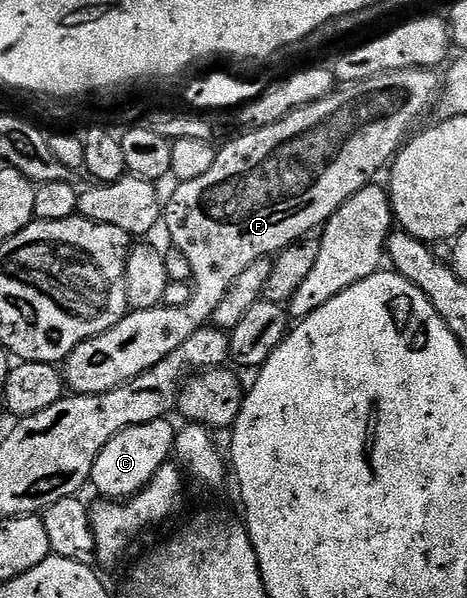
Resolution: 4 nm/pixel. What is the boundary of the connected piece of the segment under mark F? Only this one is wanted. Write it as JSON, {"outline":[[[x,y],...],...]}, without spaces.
{"outline":[[[397,69],[396,71],[388,71],[381,73],[375,77],[369,77],[363,81],[357,81],[351,85],[342,85],[335,88],[333,93],[328,94],[324,99],[320,99],[316,103],[308,103],[304,107],[300,107],[296,111],[289,113],[284,119],[280,119],[271,125],[265,125],[259,129],[253,129],[250,133],[243,133],[235,136],[233,139],[225,142],[226,146],[221,146],[216,155],[216,163],[212,163],[211,169],[206,174],[200,175],[200,179],[192,179],[191,181],[183,181],[175,184],[173,187],[174,194],[167,200],[164,205],[164,229],[170,232],[173,248],[182,250],[185,253],[188,263],[192,267],[192,288],[188,303],[184,303],[184,307],[159,307],[157,309],[136,309],[127,312],[126,316],[120,318],[108,331],[104,331],[100,335],[90,337],[84,343],[80,343],[66,357],[64,362],[64,385],[71,394],[79,393],[107,393],[116,387],[126,385],[132,379],[136,379],[141,373],[146,373],[152,367],[156,367],[156,363],[163,361],[168,355],[172,355],[172,351],[176,351],[176,347],[180,347],[180,343],[184,343],[184,339],[192,339],[192,335],[196,335],[196,331],[207,328],[211,324],[217,305],[220,299],[224,299],[224,291],[228,291],[228,287],[232,287],[232,283],[236,279],[236,275],[242,274],[247,267],[252,267],[252,263],[256,263],[261,257],[270,257],[276,255],[284,247],[288,247],[294,241],[300,241],[303,237],[313,234],[315,231],[321,230],[326,224],[326,220],[331,217],[348,199],[352,199],[352,195],[356,195],[356,191],[363,189],[365,185],[371,184],[375,180],[374,177],[378,172],[385,170],[391,164],[392,158],[402,148],[404,140],[411,132],[410,128],[417,123],[418,117],[422,117],[426,113],[426,108],[435,104],[436,98],[440,93],[440,77],[434,69]]]}

